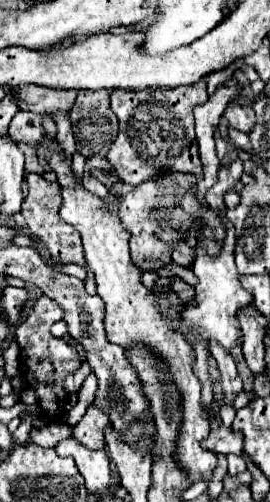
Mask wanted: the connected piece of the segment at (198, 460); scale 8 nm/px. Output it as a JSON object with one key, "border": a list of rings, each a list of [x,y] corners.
{"border":[[[43,135],[39,145],[47,149],[47,161],[51,169],[55,171],[57,181],[63,189],[61,217],[67,223],[71,223],[75,229],[79,229],[83,237],[85,259],[91,271],[95,273],[97,293],[107,305],[107,315],[105,315],[107,341],[117,343],[125,349],[137,343],[149,345],[153,351],[157,351],[163,357],[165,363],[169,363],[169,373],[173,375],[175,385],[183,397],[183,423],[181,423],[181,433],[177,439],[175,459],[189,475],[201,475],[205,471],[213,471],[217,467],[217,455],[201,447],[201,441],[209,435],[209,419],[201,407],[201,383],[191,369],[191,363],[195,359],[191,343],[179,329],[175,329],[163,319],[153,291],[141,283],[141,271],[133,265],[129,255],[129,231],[123,227],[121,219],[109,213],[101,197],[97,197],[95,193],[89,193],[83,187],[83,183],[77,179],[71,163],[65,157],[65,151],[59,147],[55,137]]]}

